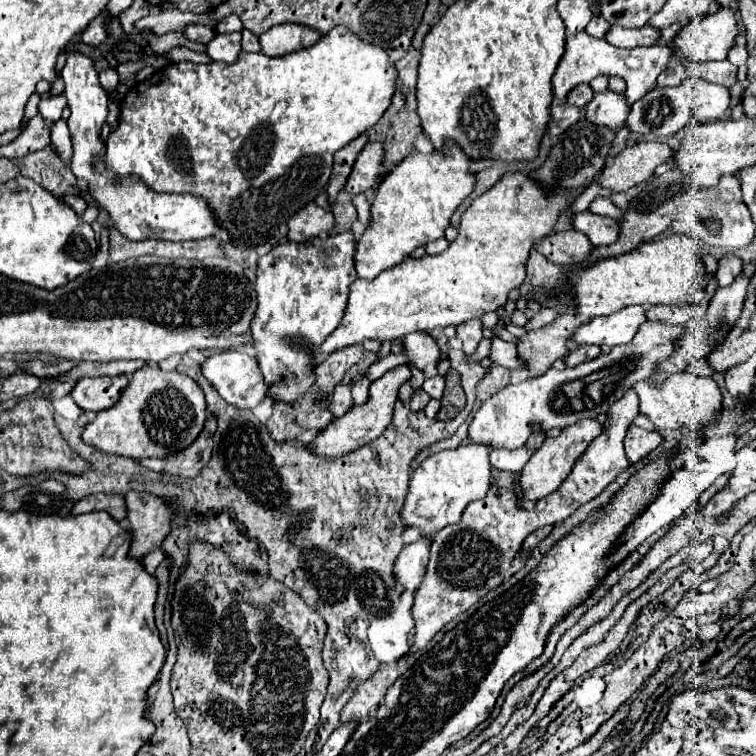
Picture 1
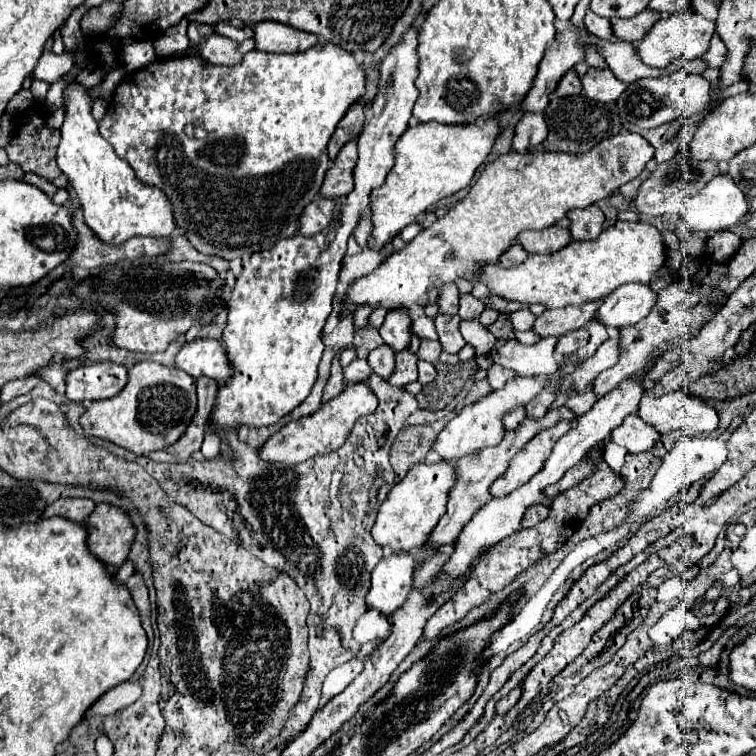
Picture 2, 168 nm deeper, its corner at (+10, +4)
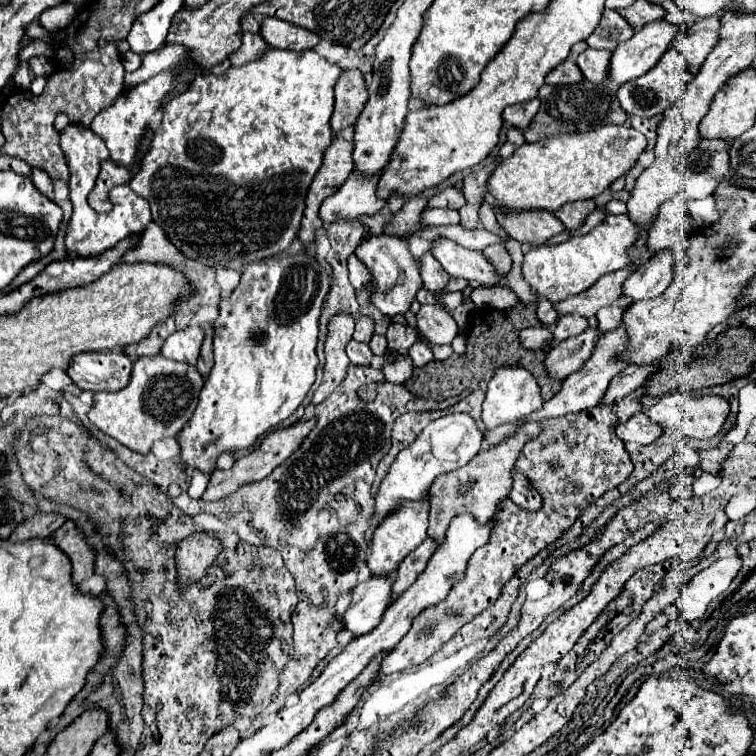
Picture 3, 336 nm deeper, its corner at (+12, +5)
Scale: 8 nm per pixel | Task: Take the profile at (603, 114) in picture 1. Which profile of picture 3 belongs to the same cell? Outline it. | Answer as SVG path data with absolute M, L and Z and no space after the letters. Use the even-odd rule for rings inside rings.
M586 48L578 58L576 64L582 70L584 78L596 84L604 84L608 78L608 64L610 64L610 52L608 50L596 50Z

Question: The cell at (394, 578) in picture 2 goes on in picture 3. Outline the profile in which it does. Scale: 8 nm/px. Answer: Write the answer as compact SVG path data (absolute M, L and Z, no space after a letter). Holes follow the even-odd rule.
M368 578L352 590L352 602L340 616L342 630L348 630L352 638L368 634L380 622L390 602L390 578Z

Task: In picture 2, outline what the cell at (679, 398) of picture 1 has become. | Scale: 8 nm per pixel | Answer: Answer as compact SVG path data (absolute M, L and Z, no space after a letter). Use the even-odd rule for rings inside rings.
M670 391L664 395L646 395L640 401L640 409L638 415L644 423L648 423L650 427L654 427L658 433L666 433L666 431L686 431L686 433L712 433L718 427L718 415L714 411L714 407L710 407L708 403L702 403L700 399L696 399L694 395L686 393L686 391Z

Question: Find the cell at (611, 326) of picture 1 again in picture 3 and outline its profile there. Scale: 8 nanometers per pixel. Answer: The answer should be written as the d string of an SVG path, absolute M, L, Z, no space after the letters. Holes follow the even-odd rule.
M672 248L660 250L650 256L650 260L638 266L636 272L624 282L624 296L632 300L656 298L672 282L672 266L676 264L676 254Z

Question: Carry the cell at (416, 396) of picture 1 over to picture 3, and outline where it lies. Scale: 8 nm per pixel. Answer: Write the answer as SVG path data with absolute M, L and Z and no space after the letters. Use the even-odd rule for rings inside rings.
M392 322L392 324L388 326L386 338L388 338L388 348L390 348L392 352L408 354L408 348L418 340L418 332L416 332L414 326L404 326L404 324Z

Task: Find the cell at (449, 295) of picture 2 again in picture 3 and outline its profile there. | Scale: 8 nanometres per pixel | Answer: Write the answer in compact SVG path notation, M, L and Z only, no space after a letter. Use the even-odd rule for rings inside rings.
M424 252L420 256L420 266L422 266L420 272L422 272L424 288L428 288L430 292L440 292L448 282L448 274L444 274L444 268L440 266L440 262L430 252Z

